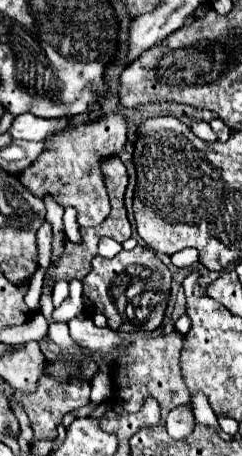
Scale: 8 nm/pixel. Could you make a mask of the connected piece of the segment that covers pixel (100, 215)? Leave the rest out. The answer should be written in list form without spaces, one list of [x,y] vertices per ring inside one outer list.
[[[110,113],[104,115],[100,121],[86,121],[74,123],[68,131],[54,135],[46,141],[46,151],[34,161],[34,165],[26,167],[20,173],[20,181],[36,195],[42,197],[50,193],[62,207],[72,205],[78,211],[78,225],[80,227],[94,227],[100,225],[108,213],[110,203],[100,171],[100,161],[110,155],[118,155],[126,141],[126,119],[124,115]]]

